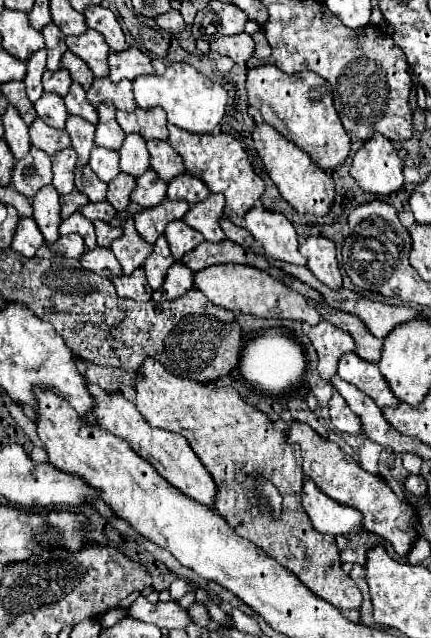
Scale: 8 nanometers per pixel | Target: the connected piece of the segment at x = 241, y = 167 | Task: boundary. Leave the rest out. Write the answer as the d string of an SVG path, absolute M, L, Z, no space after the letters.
M169 123L169 145L183 157L185 169L207 183L211 193L223 193L225 195L225 215L231 223L243 225L245 213L259 201L259 197L265 191L265 183L257 173L253 171L249 157L243 149L243 145L229 133L209 133L209 135L193 135L187 131L181 131L179 127L173 127Z

